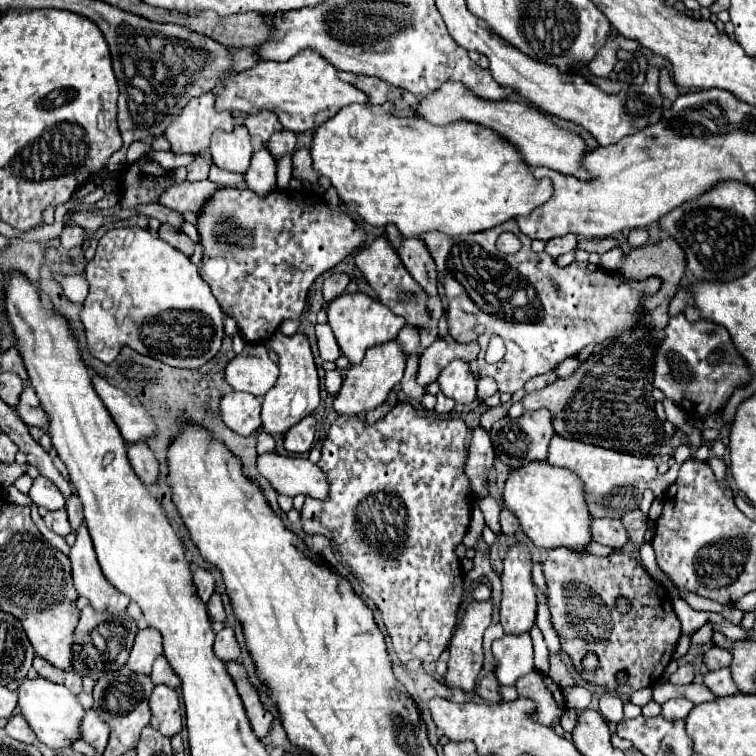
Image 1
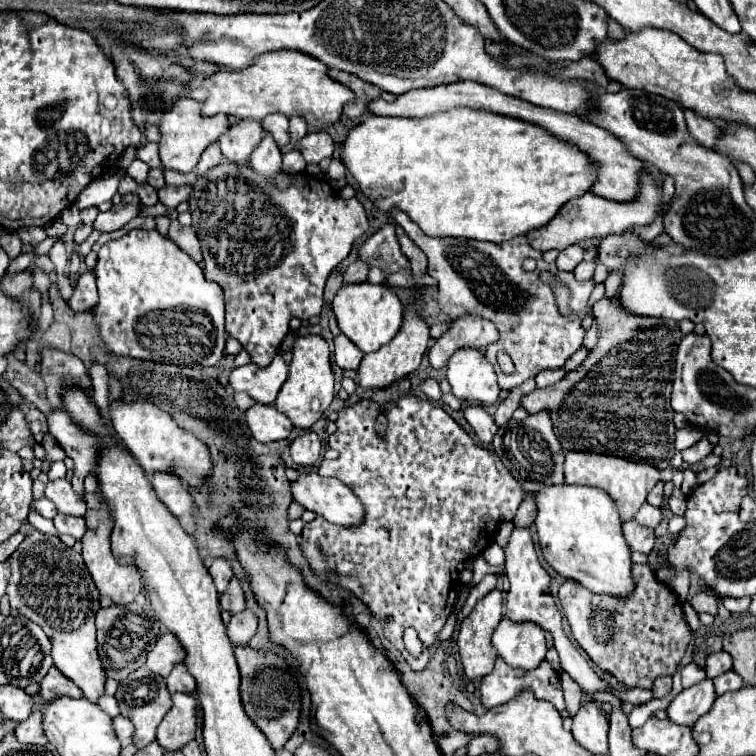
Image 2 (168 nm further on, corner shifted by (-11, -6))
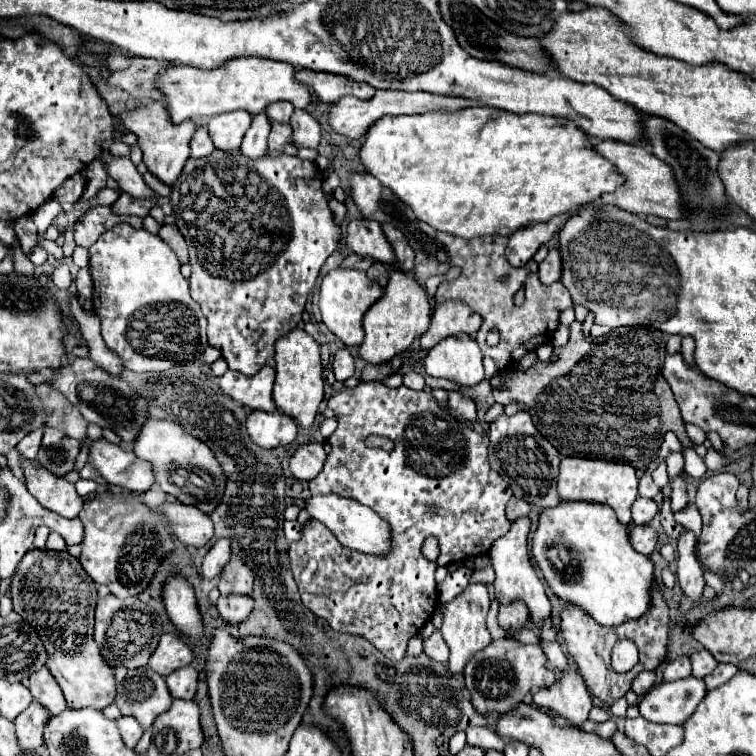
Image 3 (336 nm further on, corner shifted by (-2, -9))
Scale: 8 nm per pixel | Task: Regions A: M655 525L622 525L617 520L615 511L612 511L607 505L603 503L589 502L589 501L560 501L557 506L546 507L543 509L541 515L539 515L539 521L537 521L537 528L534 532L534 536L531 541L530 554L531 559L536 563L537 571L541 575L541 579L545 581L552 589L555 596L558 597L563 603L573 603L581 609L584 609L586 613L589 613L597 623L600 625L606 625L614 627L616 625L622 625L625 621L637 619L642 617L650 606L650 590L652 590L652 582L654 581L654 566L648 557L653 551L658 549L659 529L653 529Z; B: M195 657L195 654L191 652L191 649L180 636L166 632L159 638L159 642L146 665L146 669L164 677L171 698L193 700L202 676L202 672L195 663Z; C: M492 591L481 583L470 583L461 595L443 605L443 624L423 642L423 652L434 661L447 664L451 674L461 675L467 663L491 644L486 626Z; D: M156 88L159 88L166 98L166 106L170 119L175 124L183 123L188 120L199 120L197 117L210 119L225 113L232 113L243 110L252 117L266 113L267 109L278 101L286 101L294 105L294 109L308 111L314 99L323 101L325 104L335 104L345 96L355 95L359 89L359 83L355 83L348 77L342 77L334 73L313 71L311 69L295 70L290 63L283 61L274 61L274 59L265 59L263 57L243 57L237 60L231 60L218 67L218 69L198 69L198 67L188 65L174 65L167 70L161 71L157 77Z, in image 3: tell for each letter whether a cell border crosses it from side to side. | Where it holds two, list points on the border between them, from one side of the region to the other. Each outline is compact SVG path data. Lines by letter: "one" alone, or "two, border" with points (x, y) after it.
A: two, border (627, 526), (626, 536), (628, 541), (638, 552), (647, 556)
B: two, border (194, 663), (179, 666), (164, 678)
C: two, border (440, 629), (442, 638), (449, 650), (447, 663)
D: two, border (296, 70), (294, 76), (311, 89), (311, 93), (315, 98)

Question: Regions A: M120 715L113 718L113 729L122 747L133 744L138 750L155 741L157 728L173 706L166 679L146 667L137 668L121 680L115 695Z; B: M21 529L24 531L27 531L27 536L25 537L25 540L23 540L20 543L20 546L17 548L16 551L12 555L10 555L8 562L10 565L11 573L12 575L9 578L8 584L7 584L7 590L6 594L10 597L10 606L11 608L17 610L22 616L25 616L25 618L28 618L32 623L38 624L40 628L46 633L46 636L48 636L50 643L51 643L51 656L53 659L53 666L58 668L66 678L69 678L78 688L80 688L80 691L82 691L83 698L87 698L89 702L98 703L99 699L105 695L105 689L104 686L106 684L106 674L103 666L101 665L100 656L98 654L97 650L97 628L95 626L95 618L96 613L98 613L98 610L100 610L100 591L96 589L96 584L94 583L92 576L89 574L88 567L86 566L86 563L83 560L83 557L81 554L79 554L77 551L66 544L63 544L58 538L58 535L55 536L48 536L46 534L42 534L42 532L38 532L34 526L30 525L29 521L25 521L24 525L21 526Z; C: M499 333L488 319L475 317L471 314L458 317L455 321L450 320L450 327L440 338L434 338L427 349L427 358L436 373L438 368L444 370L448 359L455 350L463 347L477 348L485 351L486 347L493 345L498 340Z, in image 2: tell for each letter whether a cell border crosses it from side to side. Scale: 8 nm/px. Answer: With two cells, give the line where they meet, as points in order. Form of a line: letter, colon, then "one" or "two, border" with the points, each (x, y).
A: two, border (120, 715), (124, 715), (132, 723), (134, 728), (133, 743)
B: one
C: one

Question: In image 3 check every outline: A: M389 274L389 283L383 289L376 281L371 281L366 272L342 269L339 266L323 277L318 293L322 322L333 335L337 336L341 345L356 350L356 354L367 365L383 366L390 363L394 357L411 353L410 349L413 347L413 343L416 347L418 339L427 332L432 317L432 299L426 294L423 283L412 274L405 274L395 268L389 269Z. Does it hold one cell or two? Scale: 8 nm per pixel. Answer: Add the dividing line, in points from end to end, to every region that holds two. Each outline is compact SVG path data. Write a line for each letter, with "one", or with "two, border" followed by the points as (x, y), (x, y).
A: two, border (384, 289), (382, 295), (366, 311), (362, 318), (364, 336), (362, 343), (355, 349)

